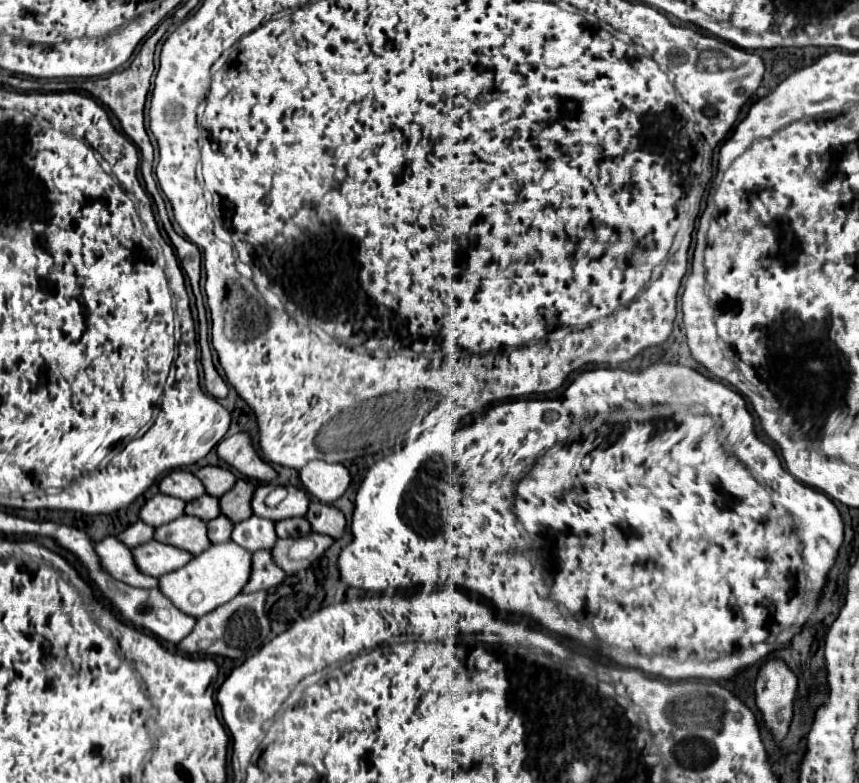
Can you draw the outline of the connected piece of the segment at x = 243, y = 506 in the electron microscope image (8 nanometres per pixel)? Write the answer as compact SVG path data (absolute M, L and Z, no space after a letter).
M238 478L234 488L220 498L222 514L226 514L232 522L242 522L242 520L250 518L252 516L250 500L252 500L254 490L256 490L256 486L252 482Z

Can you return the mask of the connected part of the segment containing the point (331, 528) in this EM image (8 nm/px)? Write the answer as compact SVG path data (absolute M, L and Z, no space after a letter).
M314 500L310 504L308 520L310 520L314 532L328 534L328 536L332 536L336 540L342 536L342 532L346 528L346 518L344 518L342 510L338 510L332 504L322 504L318 500Z

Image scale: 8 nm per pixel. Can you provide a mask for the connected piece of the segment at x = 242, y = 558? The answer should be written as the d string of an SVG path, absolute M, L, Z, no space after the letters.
M228 540L226 544L212 544L206 552L194 556L186 566L160 576L158 588L174 602L178 610L198 618L230 602L242 592L246 580L250 580L250 564L252 552L246 552L246 548L242 548L240 544L234 544L232 540Z

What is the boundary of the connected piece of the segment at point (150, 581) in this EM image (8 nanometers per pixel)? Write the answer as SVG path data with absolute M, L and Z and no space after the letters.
M108 536L102 542L98 542L96 552L100 556L104 570L108 570L116 580L126 582L136 588L156 588L158 586L158 578L138 572L130 546L122 544L116 536Z

